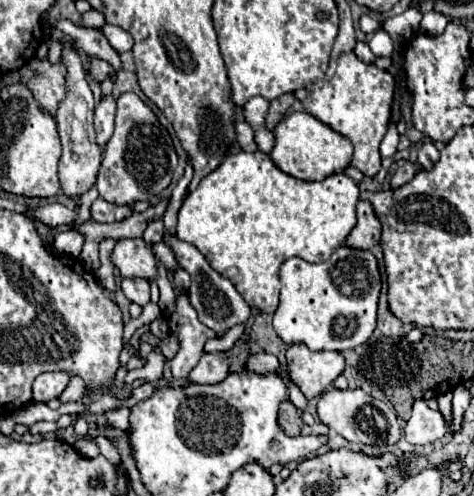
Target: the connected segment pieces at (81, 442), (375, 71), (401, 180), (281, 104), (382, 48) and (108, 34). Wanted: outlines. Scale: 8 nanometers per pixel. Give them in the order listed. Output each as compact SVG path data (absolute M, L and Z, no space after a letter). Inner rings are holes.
M88 435L76 441L76 451L78 451L80 455L84 455L84 457L90 457L90 459L98 455L98 447L92 443L92 439L90 439Z
M342 53L334 77L324 87L310 91L302 101L306 113L352 141L354 155L350 165L360 169L366 177L376 177L380 171L382 157L378 145L390 123L394 87L394 77L386 69L380 69L374 63L362 63L354 53Z
M406 161L398 171L396 171L396 175L392 177L392 187L402 187L402 185L406 185L408 181L412 181L412 177L418 173L418 169L416 169L416 165L412 163L412 161Z
M286 93L286 95L282 95L282 97L278 97L276 101L272 101L270 103L270 111L268 111L268 115L266 115L266 127L268 129L274 129L276 125L278 125L278 121L286 115L286 111L288 111L288 107L294 103L294 95L292 93Z
M378 29L372 35L372 39L368 41L368 45L376 57L390 57L394 51L394 41L390 39L390 35L384 29Z
M106 25L104 27L104 37L108 39L110 47L116 51L116 53L126 53L126 51L132 51L132 35L124 29L120 29L118 25Z

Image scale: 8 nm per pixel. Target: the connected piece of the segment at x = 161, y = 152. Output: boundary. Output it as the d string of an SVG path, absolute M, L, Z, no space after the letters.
M136 93L120 95L116 101L114 135L104 149L102 167L96 179L100 197L116 205L148 201L152 195L160 195L170 185L176 165L178 157L170 133L160 125L154 111Z

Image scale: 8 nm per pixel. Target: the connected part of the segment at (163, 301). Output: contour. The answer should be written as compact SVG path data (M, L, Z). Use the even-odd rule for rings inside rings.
M158 261L158 277L156 277L156 283L158 283L158 289L160 289L160 309L164 315L170 315L174 311L174 299L176 299L176 293L168 281L168 273L166 273L166 267Z

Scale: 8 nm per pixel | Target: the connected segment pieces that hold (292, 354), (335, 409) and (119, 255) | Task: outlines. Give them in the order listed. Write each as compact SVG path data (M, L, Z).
M294 343L286 351L290 379L312 399L318 397L344 371L344 357L338 351L310 351L304 343Z
M328 389L318 397L318 417L324 425L328 425L332 431L342 435L348 441L358 441L364 445L378 445L388 447L394 445L400 439L400 427L396 421L394 411L384 403L362 389Z
M120 239L110 255L122 277L156 277L156 257L144 239Z

